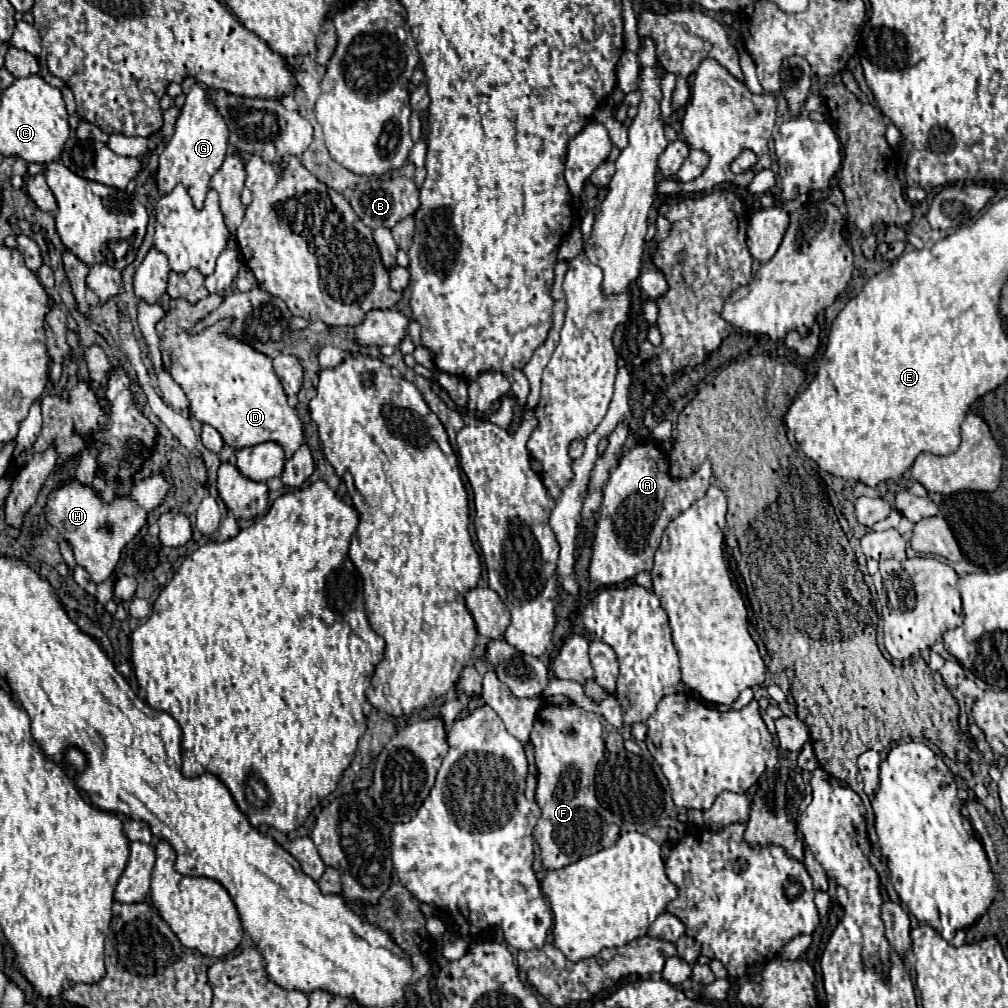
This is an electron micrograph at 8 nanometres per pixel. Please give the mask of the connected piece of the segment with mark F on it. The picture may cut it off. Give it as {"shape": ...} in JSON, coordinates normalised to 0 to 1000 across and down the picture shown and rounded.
{"shape":[[[541,697],[535,707],[531,721],[527,725],[527,737],[531,743],[531,757],[533,757],[533,785],[531,797],[537,801],[537,813],[531,818],[531,834],[537,840],[537,856],[541,862],[557,862],[574,854],[576,850],[588,848],[596,842],[606,840],[616,826],[616,813],[610,811],[606,805],[598,803],[590,791],[590,765],[592,757],[598,753],[600,735],[598,735],[598,719],[594,709],[584,707],[570,697],[547,699]]]}

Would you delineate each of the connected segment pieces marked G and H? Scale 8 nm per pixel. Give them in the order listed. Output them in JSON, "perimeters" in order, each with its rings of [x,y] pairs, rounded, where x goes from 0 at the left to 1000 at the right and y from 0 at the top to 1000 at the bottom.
{"perimeters":[[[[191,84],[180,108],[180,114],[174,122],[174,132],[170,140],[164,144],[162,152],[158,154],[158,168],[154,172],[158,191],[166,193],[174,188],[174,184],[182,184],[188,189],[193,207],[201,207],[201,199],[207,189],[207,180],[219,168],[223,154],[225,154],[225,124],[221,116],[215,112],[215,108],[211,108],[211,104],[203,98],[203,86]]],[[[154,469],[146,475],[134,477],[126,491],[116,491],[104,499],[90,481],[82,481],[74,473],[55,483],[45,499],[45,517],[59,527],[74,551],[76,561],[80,561],[94,578],[102,578],[118,559],[122,543],[142,525],[148,509],[158,503],[170,487],[170,479],[164,469]]]]}

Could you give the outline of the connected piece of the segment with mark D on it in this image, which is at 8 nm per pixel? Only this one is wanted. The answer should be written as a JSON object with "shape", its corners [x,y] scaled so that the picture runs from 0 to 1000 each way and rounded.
{"shape":[[[205,293],[195,303],[170,297],[170,309],[156,320],[162,362],[182,384],[189,400],[188,406],[191,414],[213,424],[225,441],[231,445],[241,445],[263,438],[273,438],[281,443],[283,455],[287,455],[303,439],[301,420],[293,406],[285,402],[279,380],[271,370],[269,356],[227,334],[223,330],[227,318],[217,318],[193,334],[186,332],[184,328],[211,309],[217,301],[219,293]]]}

